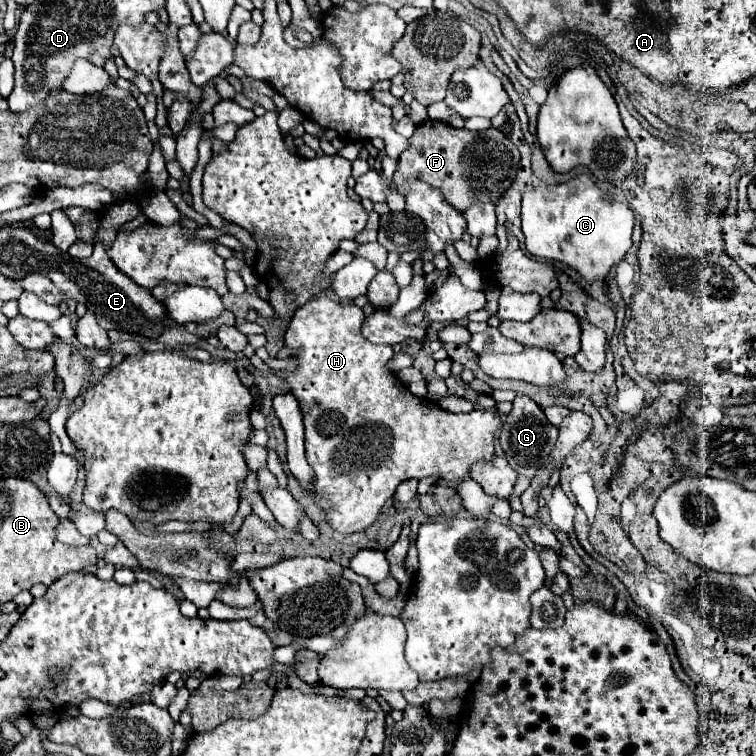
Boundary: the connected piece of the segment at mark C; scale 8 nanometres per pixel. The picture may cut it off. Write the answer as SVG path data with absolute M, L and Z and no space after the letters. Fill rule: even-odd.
M578 175L562 185L548 185L544 189L532 189L522 197L522 231L526 249L540 259L560 261L568 267L574 267L586 281L596 281L608 275L610 267L620 263L628 249L632 247L632 227L634 215L628 205L618 203L606 197L588 175Z

